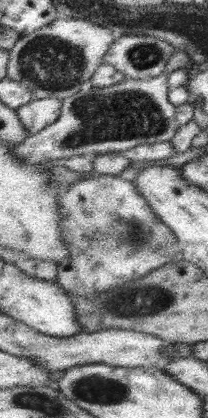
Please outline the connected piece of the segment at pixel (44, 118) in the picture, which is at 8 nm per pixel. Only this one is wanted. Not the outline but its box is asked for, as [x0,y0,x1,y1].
[17,99,63,135]

